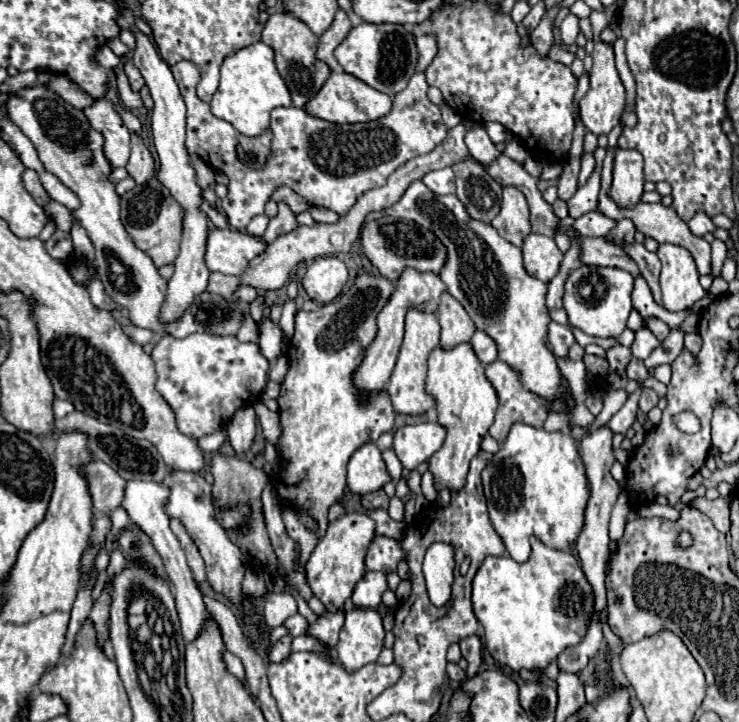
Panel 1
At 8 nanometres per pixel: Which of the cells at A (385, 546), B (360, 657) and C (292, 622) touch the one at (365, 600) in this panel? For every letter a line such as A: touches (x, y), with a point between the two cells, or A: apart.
A: touches (377, 570)
B: touches (365, 607)
C: apart

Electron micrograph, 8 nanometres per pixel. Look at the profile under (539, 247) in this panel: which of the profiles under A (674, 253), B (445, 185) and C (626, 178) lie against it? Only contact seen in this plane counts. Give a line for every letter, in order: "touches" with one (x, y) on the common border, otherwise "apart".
A: apart
B: apart
C: apart

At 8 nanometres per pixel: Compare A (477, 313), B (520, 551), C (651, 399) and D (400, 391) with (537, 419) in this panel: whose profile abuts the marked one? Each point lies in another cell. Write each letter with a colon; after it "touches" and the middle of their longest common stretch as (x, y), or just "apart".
A: touches (520, 380)
B: touches (519, 422)
C: apart
D: apart

